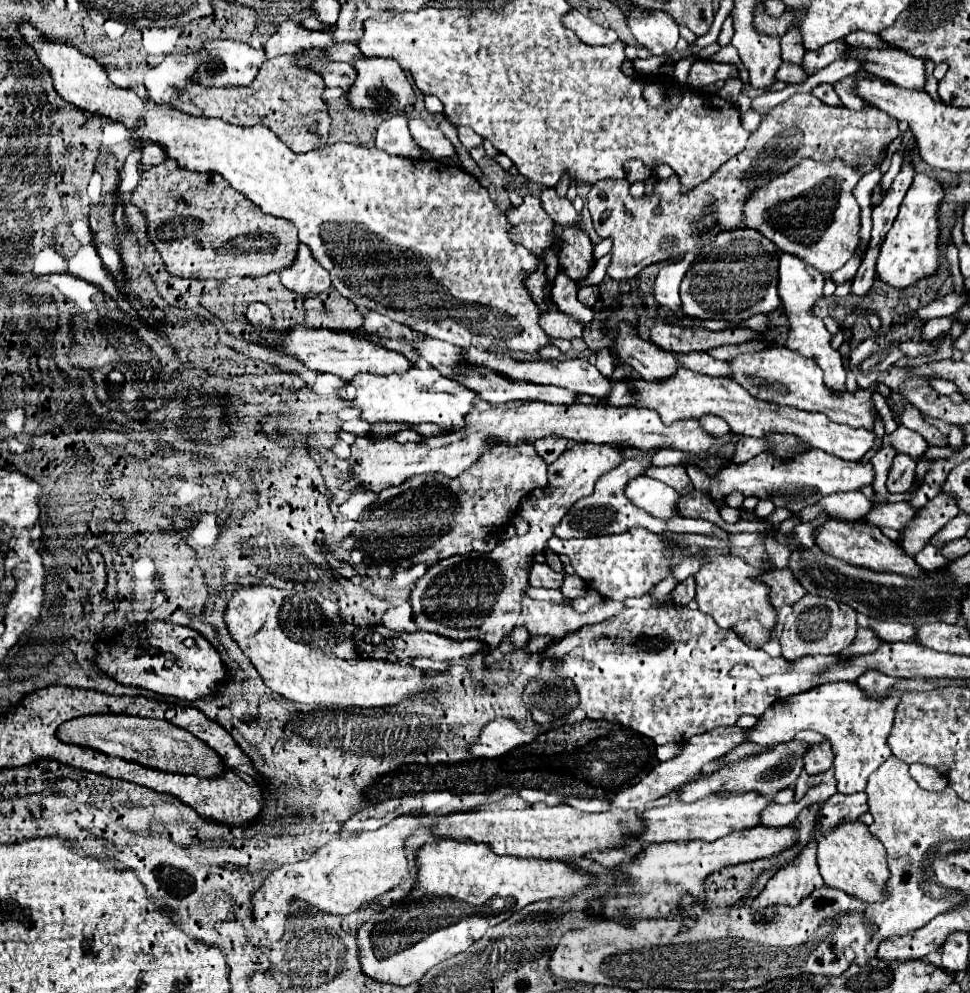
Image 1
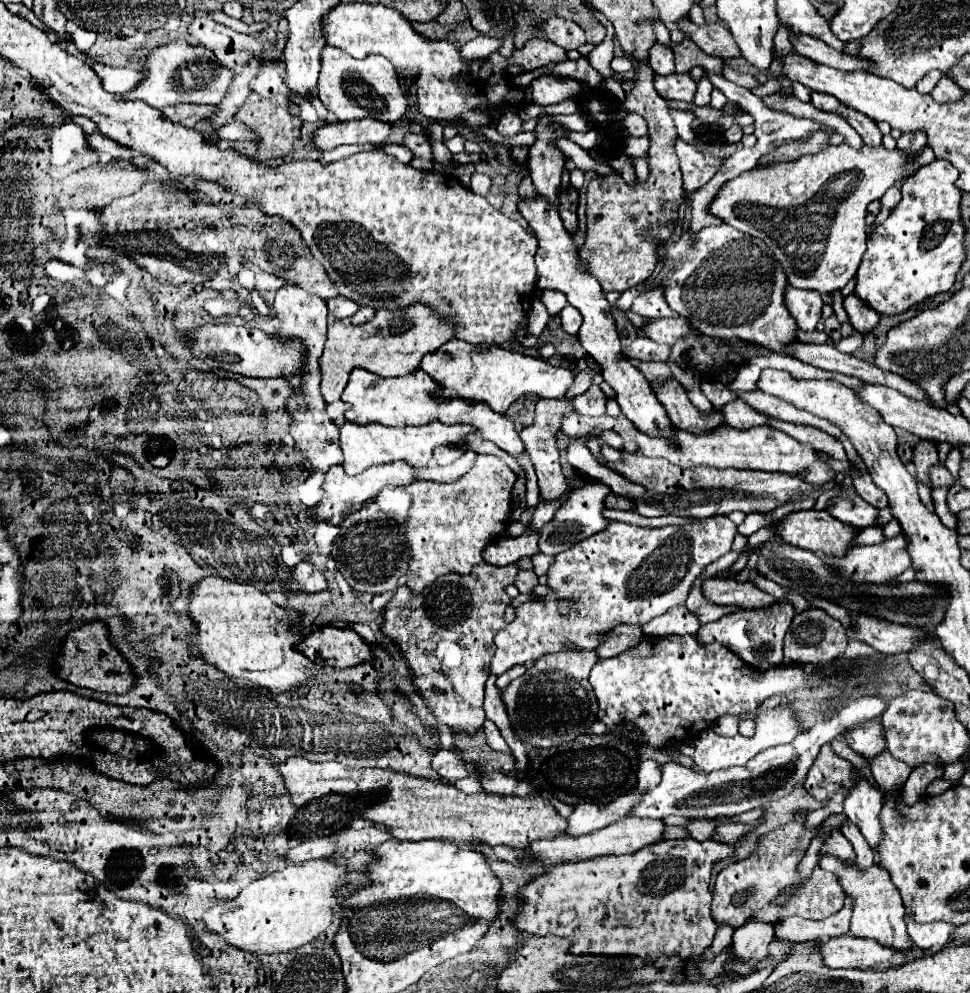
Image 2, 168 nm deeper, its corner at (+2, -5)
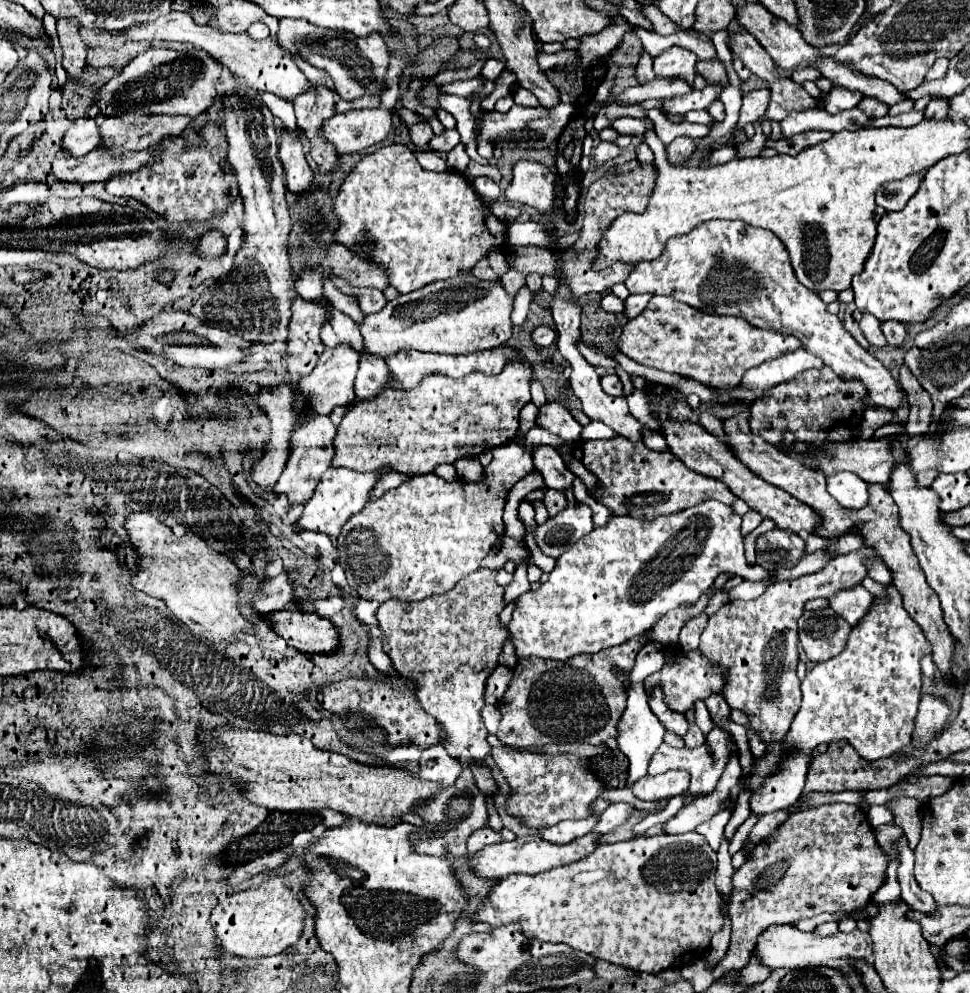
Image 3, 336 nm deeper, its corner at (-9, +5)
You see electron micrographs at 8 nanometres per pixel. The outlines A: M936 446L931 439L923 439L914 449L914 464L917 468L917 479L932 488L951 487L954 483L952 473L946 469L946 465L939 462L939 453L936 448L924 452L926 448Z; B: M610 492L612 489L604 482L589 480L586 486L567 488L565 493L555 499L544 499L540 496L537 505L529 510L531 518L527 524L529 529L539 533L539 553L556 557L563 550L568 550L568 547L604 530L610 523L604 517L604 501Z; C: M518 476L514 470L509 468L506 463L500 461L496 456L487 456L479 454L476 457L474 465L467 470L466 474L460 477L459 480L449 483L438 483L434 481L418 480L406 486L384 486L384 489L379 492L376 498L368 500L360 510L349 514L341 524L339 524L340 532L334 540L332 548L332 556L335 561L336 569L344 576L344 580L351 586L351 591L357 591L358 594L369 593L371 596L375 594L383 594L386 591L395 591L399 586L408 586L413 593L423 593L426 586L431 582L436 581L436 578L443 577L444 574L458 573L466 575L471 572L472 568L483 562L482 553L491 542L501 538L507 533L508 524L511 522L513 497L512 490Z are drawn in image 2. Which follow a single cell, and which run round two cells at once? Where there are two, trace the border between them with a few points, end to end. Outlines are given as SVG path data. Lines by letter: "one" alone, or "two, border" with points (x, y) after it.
A: two, border (938, 462), (926, 474), (930, 485)
B: two, border (571, 488), (567, 498), (538, 532)
C: one

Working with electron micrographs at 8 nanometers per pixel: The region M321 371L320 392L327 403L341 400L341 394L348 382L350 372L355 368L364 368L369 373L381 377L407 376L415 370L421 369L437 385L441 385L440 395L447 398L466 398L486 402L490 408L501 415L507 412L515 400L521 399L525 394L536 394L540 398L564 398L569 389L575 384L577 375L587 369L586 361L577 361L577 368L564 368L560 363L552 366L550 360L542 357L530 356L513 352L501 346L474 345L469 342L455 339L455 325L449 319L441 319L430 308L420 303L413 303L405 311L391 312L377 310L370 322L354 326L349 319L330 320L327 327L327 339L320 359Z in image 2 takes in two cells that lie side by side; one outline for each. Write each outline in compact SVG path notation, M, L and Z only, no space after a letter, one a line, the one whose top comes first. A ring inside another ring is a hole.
M413 303L405 311L377 310L370 322L354 326L349 319L330 320L327 339L318 363L321 371L320 392L327 403L341 400L350 372L364 368L381 377L407 376L420 369L421 358L435 353L445 342L455 339L455 325L441 319L430 308Z
M453 339L445 342L435 353L426 354L421 358L420 369L428 373L429 377L432 377L437 385L441 385L440 395L447 398L460 397L483 401L489 404L492 410L502 415L507 412L509 407L513 406L512 403L515 400L521 399L521 396L525 394L536 394L540 398L563 399L575 384L577 375L580 375L582 371L588 368L586 361L583 359L577 361L577 368L575 369L564 368L560 363L552 366L551 363L553 362L542 357L520 354L501 346L474 345L466 341Z

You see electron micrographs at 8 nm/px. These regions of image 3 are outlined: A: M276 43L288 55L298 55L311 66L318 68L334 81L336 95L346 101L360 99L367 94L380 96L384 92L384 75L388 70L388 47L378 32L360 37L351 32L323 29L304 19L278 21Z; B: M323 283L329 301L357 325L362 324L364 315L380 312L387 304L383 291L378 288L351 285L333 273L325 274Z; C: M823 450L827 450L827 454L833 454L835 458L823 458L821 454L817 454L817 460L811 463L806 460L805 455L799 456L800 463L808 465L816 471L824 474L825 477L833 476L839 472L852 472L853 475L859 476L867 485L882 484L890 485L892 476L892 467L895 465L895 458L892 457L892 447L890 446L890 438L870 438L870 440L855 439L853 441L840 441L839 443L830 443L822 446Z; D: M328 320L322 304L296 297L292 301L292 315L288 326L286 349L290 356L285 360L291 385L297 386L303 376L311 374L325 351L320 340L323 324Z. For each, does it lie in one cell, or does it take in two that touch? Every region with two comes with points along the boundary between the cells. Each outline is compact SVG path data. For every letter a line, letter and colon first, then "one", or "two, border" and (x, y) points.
A: one
B: two, border (327, 274), (330, 281), (342, 293), (350, 295), (356, 301), (363, 315)
C: one
D: one

